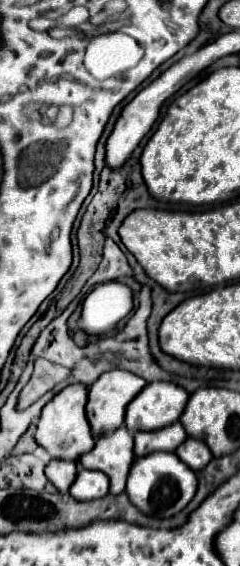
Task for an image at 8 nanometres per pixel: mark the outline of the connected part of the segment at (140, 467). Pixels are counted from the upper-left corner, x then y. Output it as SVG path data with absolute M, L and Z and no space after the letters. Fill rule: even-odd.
M148 454L134 458L132 470L126 482L126 494L130 502L146 514L168 518L180 512L196 494L196 474L176 454Z

